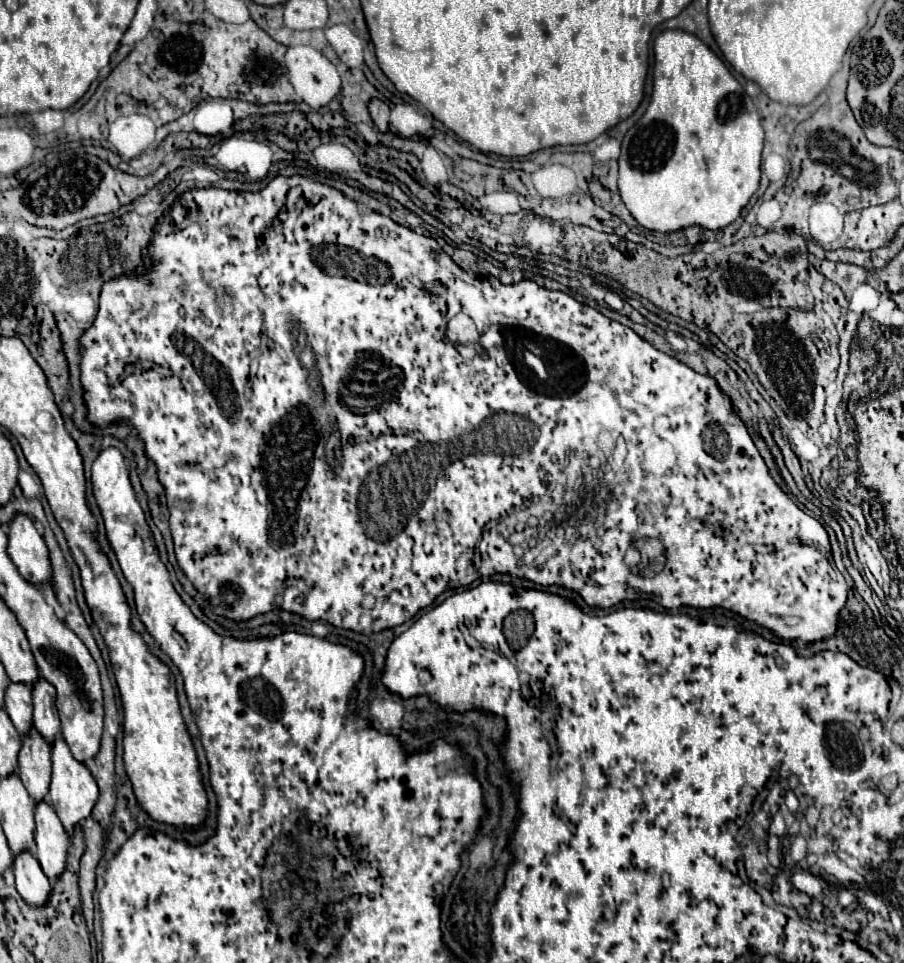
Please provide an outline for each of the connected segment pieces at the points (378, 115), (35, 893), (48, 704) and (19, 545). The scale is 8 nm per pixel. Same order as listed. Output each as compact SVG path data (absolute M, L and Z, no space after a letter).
M373 98L369 104L369 112L371 112L371 118L373 118L375 126L379 128L379 132L387 132L389 130L389 106L385 102Z
M21 852L13 858L15 886L21 898L31 906L43 906L49 898L51 886L47 876L41 870L41 864L31 852Z
M39 676L33 684L33 724L49 744L61 732L55 706L55 686L49 684L43 676Z
M15 514L15 518L11 520L7 554L27 582L41 586L43 582L51 580L49 552L45 540L35 530L33 520L27 514Z

